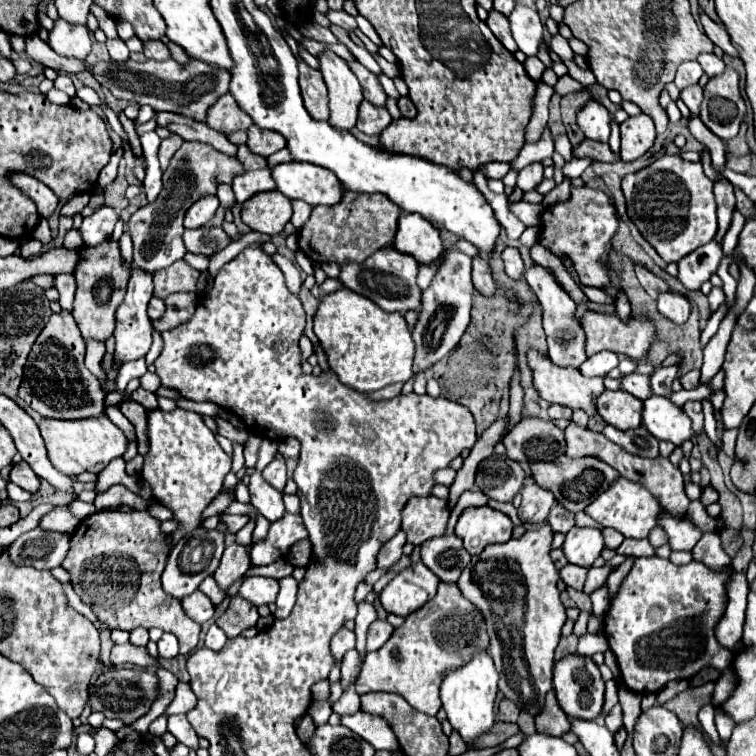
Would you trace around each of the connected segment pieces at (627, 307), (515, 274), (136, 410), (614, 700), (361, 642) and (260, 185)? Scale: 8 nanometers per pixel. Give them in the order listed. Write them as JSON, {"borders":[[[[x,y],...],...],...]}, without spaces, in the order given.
{"borders":[[[[622,290],[617,294],[615,312],[624,320],[624,322],[628,322],[628,318],[631,314],[631,305],[626,294]]],[[[506,248],[502,252],[502,260],[504,260],[504,268],[506,268],[506,274],[514,280],[522,278],[524,274],[524,264],[522,264],[522,258],[520,258],[520,252],[518,248]]],[[[128,400],[128,402],[122,402],[122,406],[120,406],[120,410],[122,410],[122,414],[134,424],[134,428],[136,428],[136,436],[138,436],[138,452],[144,456],[146,454],[146,408],[142,408],[138,402],[132,402],[132,400]]],[[[608,680],[606,694],[604,694],[604,706],[602,706],[602,718],[610,712],[614,704],[618,704],[618,686],[616,686],[616,680]]],[[[363,600],[358,604],[355,618],[356,650],[362,654],[362,663],[366,656],[366,638],[370,624],[378,618],[373,604]]],[[[268,168],[262,170],[254,170],[254,172],[244,172],[234,176],[232,180],[232,188],[236,194],[236,200],[242,204],[244,200],[248,200],[250,196],[258,194],[258,192],[266,192],[266,190],[274,190],[276,184],[270,176]]]]}

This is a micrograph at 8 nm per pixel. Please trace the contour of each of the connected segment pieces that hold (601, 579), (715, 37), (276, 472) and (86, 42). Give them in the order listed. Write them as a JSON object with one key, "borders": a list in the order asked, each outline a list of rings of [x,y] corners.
{"borders":[[[[612,560],[606,564],[606,566],[602,566],[602,568],[590,568],[588,570],[588,578],[586,578],[586,584],[584,584],[584,592],[586,594],[590,594],[592,590],[596,590],[596,588],[600,588],[604,582],[606,582],[606,578],[608,578],[608,574],[612,572]]],[[[700,12],[700,20],[702,20],[704,32],[706,32],[706,36],[712,40],[712,44],[718,46],[718,48],[722,48],[724,54],[728,54],[728,56],[732,56],[732,58],[738,58],[738,52],[736,52],[736,48],[730,44],[730,36],[728,36],[726,28],[720,26],[720,24],[714,24],[704,12]]],[[[276,456],[264,470],[262,470],[262,476],[266,482],[270,482],[276,490],[284,490],[286,486],[286,464],[284,464],[284,458],[282,456]]],[[[56,20],[54,28],[48,34],[48,46],[60,56],[66,58],[80,58],[84,60],[90,54],[90,30],[86,26],[74,26],[66,20]]]]}

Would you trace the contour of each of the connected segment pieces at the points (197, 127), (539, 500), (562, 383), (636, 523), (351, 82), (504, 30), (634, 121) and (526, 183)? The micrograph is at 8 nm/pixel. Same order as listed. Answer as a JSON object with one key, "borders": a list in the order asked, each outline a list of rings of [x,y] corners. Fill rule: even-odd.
{"borders":[[[[158,112],[156,122],[158,122],[158,126],[166,126],[170,132],[178,134],[182,140],[210,144],[212,148],[220,150],[226,156],[236,156],[236,152],[238,152],[238,146],[228,142],[228,138],[224,134],[212,130],[208,124],[198,122],[190,116],[176,114],[176,112]]],[[[526,482],[520,490],[522,494],[522,504],[518,508],[518,516],[524,522],[530,524],[538,524],[538,522],[546,522],[548,512],[554,504],[554,494],[534,482]]],[[[530,350],[528,352],[528,364],[534,372],[534,388],[538,390],[540,398],[548,400],[550,404],[560,404],[560,406],[566,406],[570,410],[584,410],[590,418],[596,416],[596,398],[604,392],[604,378],[584,378],[580,374],[580,370],[576,368],[560,368],[560,366],[554,366],[550,364],[548,358],[542,358],[538,356],[536,350]]],[[[618,478],[602,496],[594,500],[594,504],[586,506],[586,514],[592,516],[598,524],[610,526],[618,532],[622,532],[626,538],[646,538],[648,532],[658,524],[656,516],[660,512],[660,502],[642,486],[626,478]]],[[[330,50],[316,56],[320,72],[328,86],[330,96],[330,124],[342,130],[350,130],[358,118],[358,106],[364,100],[358,78],[350,70],[348,62]]],[[[490,10],[488,18],[486,18],[488,28],[494,32],[494,36],[504,44],[504,48],[508,48],[510,52],[516,52],[518,46],[510,34],[510,26],[508,26],[508,18],[504,14],[500,14],[498,10]]],[[[646,114],[632,116],[620,124],[620,138],[622,138],[620,158],[624,162],[638,160],[654,146],[654,140],[656,140],[654,122]]],[[[534,162],[534,164],[528,164],[526,168],[522,168],[520,170],[520,174],[518,174],[518,188],[522,190],[522,192],[530,192],[530,190],[534,190],[542,180],[544,180],[544,166],[540,164],[540,162]]]]}

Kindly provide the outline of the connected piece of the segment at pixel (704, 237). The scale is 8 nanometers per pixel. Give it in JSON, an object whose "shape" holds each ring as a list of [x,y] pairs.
{"shape":[[[662,156],[644,170],[624,176],[622,192],[630,220],[664,262],[678,262],[688,252],[710,242],[718,230],[712,180],[704,174],[700,162],[688,162],[680,156]]]}

